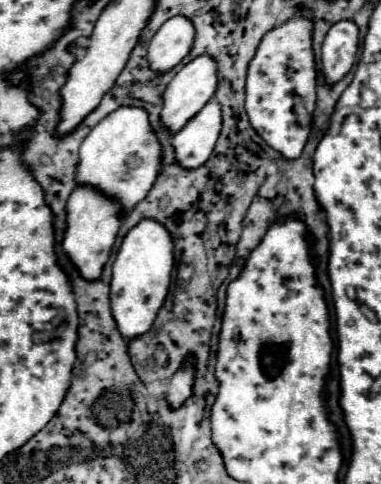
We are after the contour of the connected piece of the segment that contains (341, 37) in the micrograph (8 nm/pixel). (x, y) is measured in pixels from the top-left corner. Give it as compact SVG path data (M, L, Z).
M353 20L333 24L321 44L321 72L327 84L339 82L351 70L359 48L359 30Z

